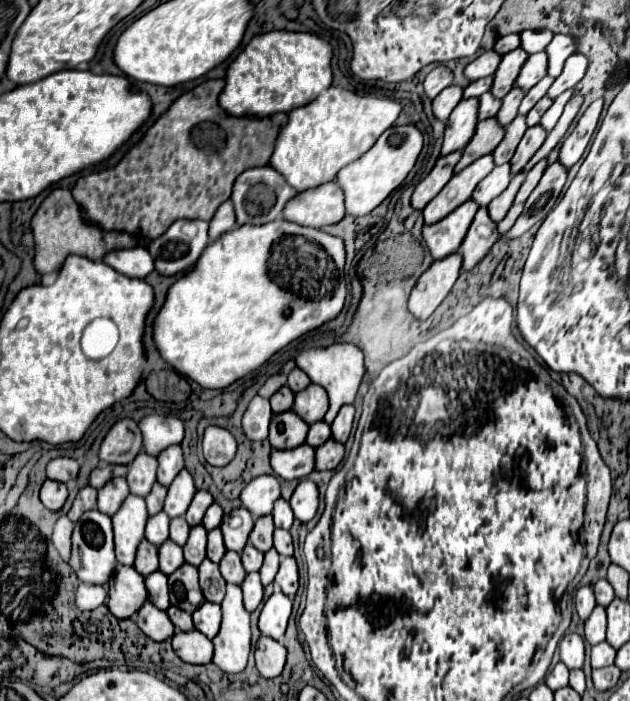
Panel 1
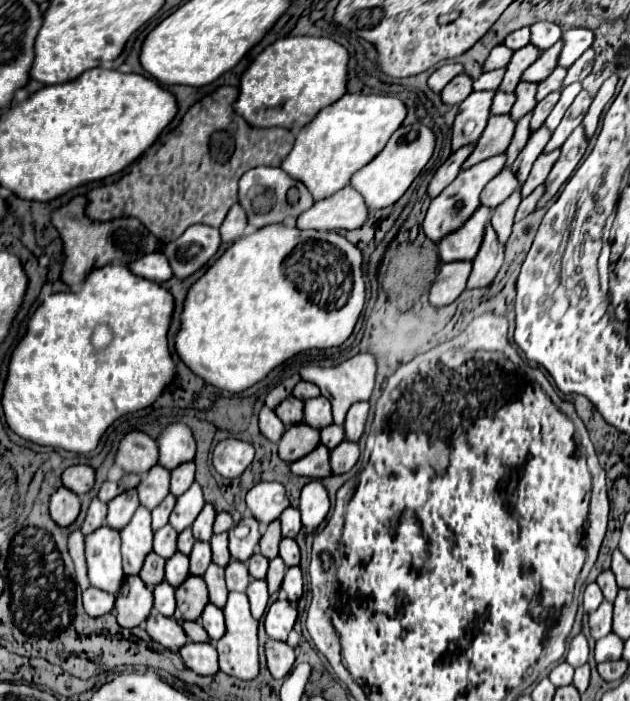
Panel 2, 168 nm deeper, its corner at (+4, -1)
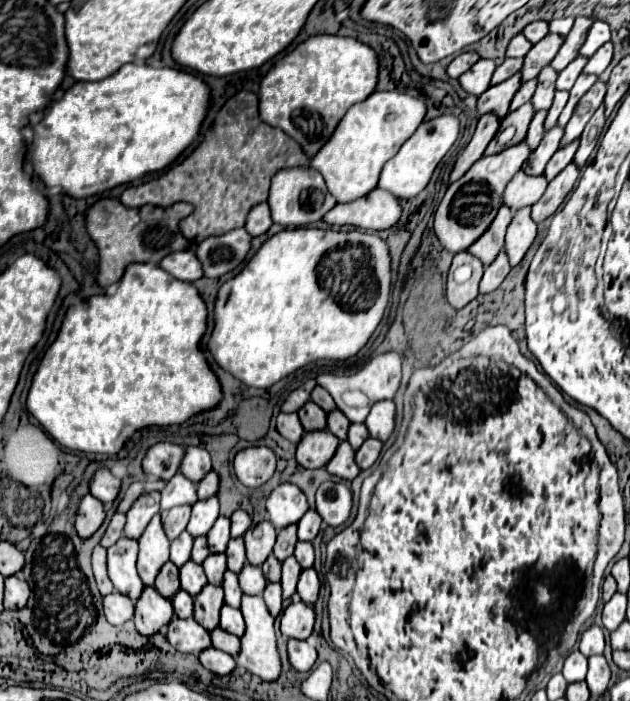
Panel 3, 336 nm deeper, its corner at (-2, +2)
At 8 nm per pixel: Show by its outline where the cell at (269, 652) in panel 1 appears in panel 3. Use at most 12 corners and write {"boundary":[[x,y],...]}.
{"boundary":[[290,640],[290,664],[308,672],[316,664],[318,652],[306,640]]}

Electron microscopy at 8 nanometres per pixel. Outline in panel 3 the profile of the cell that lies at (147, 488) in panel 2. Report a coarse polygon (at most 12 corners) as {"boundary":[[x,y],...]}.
{"boundary":[[184,474],[168,480],[162,510],[194,506],[196,484]]}

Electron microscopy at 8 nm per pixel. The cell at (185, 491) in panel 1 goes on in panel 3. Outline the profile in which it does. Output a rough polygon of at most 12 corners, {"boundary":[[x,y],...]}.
{"boundary":[[218,498],[192,508],[188,532],[206,536],[220,516]]}

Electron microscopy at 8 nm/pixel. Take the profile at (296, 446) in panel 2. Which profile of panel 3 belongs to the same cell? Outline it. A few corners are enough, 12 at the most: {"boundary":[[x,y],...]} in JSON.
{"boundary":[[330,430],[306,432],[296,450],[300,466],[316,470],[336,454]]}

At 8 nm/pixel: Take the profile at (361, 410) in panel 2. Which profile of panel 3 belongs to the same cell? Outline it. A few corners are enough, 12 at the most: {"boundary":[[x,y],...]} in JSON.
{"boundary":[[392,400],[376,402],[366,418],[370,436],[386,442],[396,426]]}

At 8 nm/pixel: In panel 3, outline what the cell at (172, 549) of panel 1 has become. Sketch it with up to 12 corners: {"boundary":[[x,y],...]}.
{"boundary":[[192,560],[180,568],[180,584],[198,596],[208,584],[202,566]]}

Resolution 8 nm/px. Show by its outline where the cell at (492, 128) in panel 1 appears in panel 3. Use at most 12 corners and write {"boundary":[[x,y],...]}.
{"boundary":[[530,102],[510,112],[502,126],[514,126],[516,134],[510,144],[526,138],[528,124],[534,116]]}

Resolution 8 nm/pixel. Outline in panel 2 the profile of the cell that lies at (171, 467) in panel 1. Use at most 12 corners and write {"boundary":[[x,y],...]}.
{"boundary":[[194,463],[170,471],[170,493],[178,497],[194,481]]}

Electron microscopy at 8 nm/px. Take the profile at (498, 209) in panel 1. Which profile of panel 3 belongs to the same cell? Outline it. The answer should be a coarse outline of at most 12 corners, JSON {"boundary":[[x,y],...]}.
{"boundary":[[530,208],[518,210],[504,246],[512,268],[536,238]]}

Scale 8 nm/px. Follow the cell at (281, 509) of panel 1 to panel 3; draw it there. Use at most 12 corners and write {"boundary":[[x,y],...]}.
{"boundary":[[308,510],[298,522],[298,538],[312,542],[322,524],[316,510]]}

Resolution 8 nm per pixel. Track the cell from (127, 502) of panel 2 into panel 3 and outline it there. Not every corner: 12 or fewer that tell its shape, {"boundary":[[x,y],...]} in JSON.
{"boundary":[[160,494],[140,496],[126,514],[126,536],[138,540],[160,512]]}

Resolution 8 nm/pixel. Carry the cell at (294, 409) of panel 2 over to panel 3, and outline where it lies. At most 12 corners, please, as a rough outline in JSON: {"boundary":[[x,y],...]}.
{"boundary":[[308,402],[298,410],[306,432],[326,430],[326,412]]}

